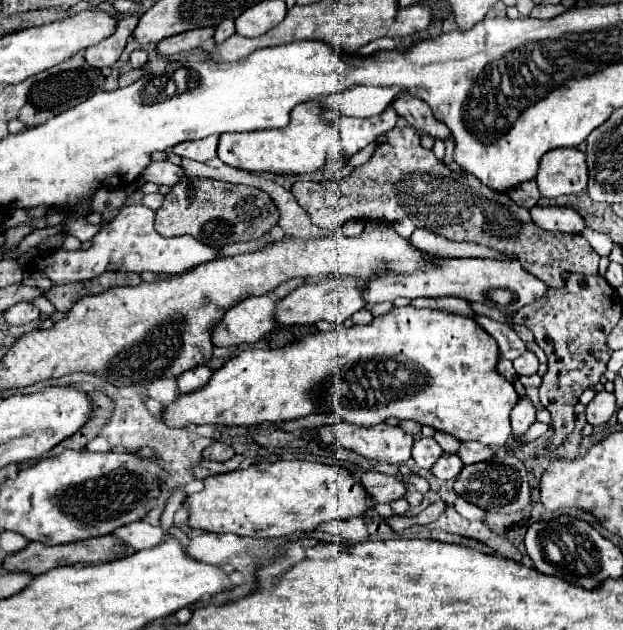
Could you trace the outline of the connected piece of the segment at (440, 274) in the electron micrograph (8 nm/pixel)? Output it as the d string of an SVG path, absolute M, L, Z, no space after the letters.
M440 259L436 269L430 271L416 271L412 275L382 275L368 281L368 289L364 299L374 305L380 301L394 301L398 297L414 299L414 297L444 297L456 295L466 301L478 301L484 305L494 305L490 299L490 291L494 289L510 289L512 301L502 307L502 313L510 317L524 305L534 303L542 295L546 295L548 285L542 283L538 277L530 275L518 261L492 261L492 259Z

